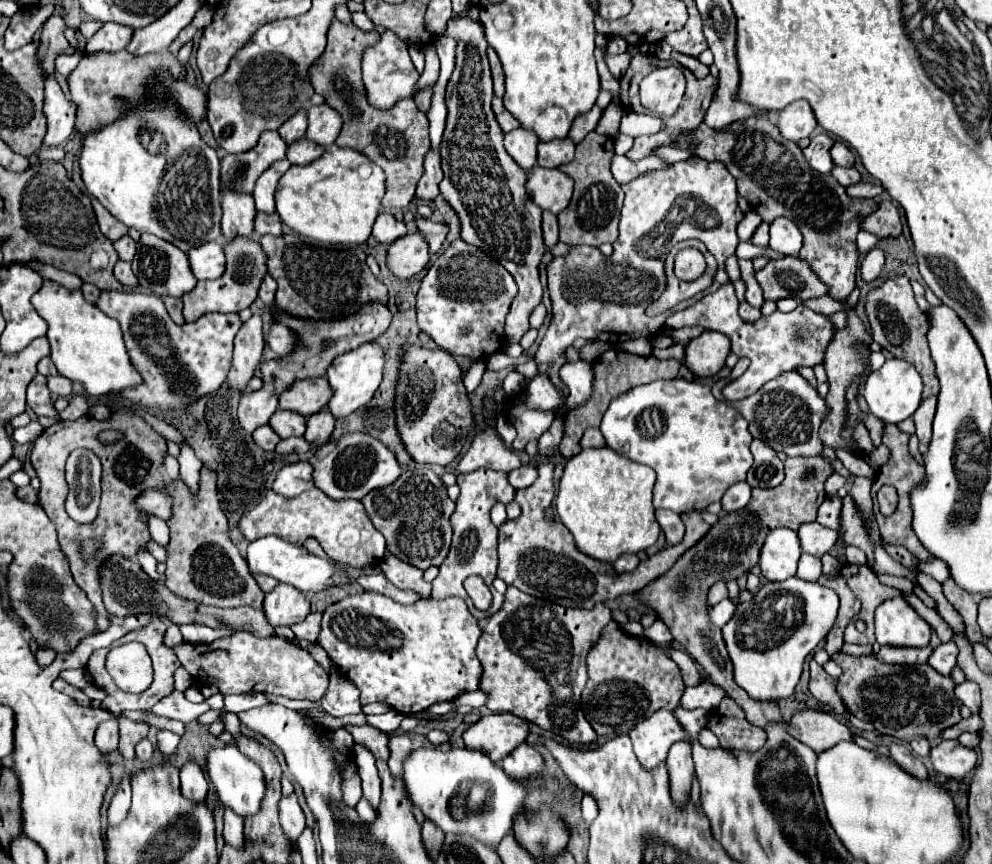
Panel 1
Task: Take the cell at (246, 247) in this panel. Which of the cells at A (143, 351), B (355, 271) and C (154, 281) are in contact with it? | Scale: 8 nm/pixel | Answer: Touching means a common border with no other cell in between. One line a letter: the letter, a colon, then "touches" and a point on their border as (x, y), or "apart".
A: touches (211, 312)
B: touches (265, 254)
C: touches (189, 290)

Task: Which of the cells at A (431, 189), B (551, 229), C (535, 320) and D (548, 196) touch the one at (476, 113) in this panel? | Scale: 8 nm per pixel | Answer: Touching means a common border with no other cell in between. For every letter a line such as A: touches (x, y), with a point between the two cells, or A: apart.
A: touches (442, 171)
B: touches (542, 231)
C: touches (530, 314)
D: touches (529, 194)

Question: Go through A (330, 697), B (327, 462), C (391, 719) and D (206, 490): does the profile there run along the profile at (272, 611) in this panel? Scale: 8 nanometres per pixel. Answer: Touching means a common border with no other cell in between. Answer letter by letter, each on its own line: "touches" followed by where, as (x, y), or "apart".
A: apart
B: apart
C: apart
D: touches (263, 600)

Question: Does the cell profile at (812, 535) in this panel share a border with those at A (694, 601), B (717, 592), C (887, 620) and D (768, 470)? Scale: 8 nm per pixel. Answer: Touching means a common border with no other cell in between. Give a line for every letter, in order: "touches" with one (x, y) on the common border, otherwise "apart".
A: touches (804, 523)
B: apart
C: apart
D: apart

